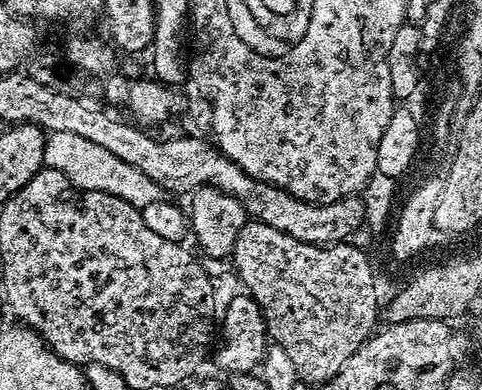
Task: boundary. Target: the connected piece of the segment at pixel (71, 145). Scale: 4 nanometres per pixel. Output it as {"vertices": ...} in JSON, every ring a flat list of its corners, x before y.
{"vertices":[[56,131,46,138,44,147,43,166,48,169,60,171,78,189,88,191,104,191,108,195,116,195,124,199,124,203,132,203,132,207,143,209,148,203,167,200,167,190,161,189,155,181,148,179,132,163,124,163,112,151,104,151,100,143,92,143,81,135,71,135,69,131]]}

